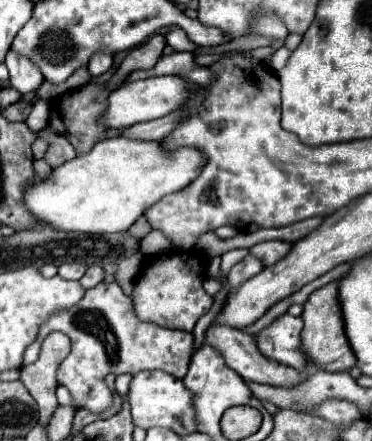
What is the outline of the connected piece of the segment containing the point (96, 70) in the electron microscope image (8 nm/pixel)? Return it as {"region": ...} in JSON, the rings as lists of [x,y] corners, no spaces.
{"region":[[[95,52],[87,66],[91,76],[101,76],[111,68],[111,64],[113,64],[113,56],[109,52]]]}

